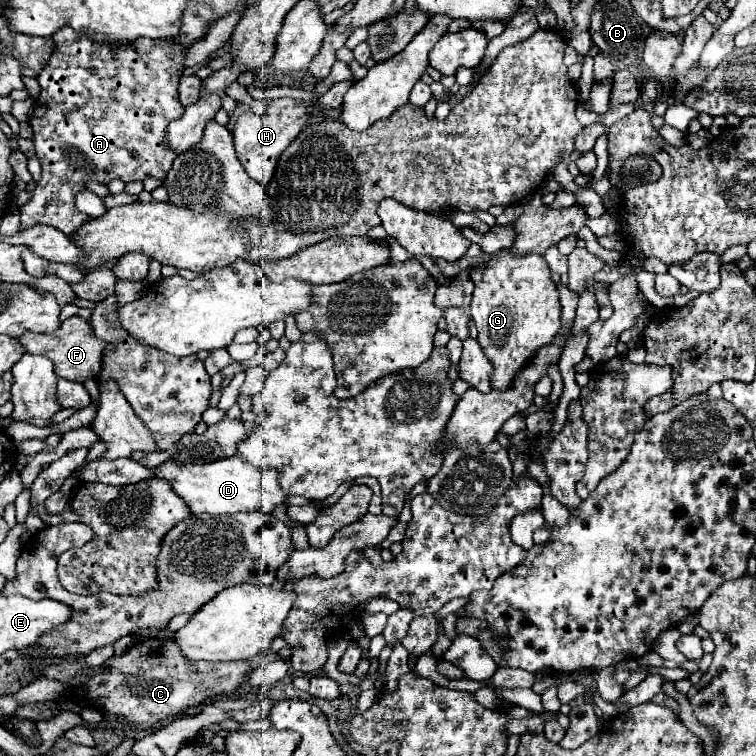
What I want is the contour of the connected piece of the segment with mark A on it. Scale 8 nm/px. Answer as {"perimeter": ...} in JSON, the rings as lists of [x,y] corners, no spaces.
{"perimeter":[[[63,26],[63,30],[55,32],[53,34],[55,42],[57,42],[57,48],[55,48],[55,54],[51,54],[51,60],[47,64],[47,68],[43,68],[43,72],[37,76],[37,82],[41,86],[41,94],[37,98],[37,104],[35,104],[35,110],[33,110],[33,116],[31,116],[31,128],[33,128],[33,142],[35,142],[35,152],[37,152],[37,158],[41,160],[41,168],[43,168],[43,178],[41,182],[37,184],[37,188],[33,190],[33,198],[21,208],[21,228],[29,228],[29,226],[35,226],[35,224],[47,224],[47,226],[53,226],[57,230],[61,230],[63,234],[71,236],[75,234],[75,230],[87,222],[87,214],[79,212],[75,208],[75,194],[79,190],[85,188],[85,180],[95,180],[95,182],[101,182],[101,184],[107,184],[111,182],[113,178],[119,178],[123,182],[143,182],[143,178],[159,178],[163,180],[167,176],[167,170],[171,168],[173,164],[173,158],[177,156],[173,150],[167,148],[165,144],[165,138],[167,138],[167,126],[171,120],[177,120],[185,108],[179,104],[177,100],[177,84],[179,84],[179,78],[181,78],[181,72],[183,72],[183,58],[185,58],[185,50],[181,46],[171,46],[169,42],[163,42],[163,40],[155,40],[151,42],[149,46],[143,42],[147,42],[149,38],[145,40],[139,40],[139,42],[133,42],[131,46],[121,46],[121,48],[115,48],[115,46],[103,46],[99,42],[93,42],[85,32],[75,32],[71,26]]]}

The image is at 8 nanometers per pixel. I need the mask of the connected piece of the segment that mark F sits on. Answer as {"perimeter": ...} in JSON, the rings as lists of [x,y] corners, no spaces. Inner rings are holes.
{"perimeter":[[[71,316],[65,322],[61,322],[59,330],[51,332],[51,334],[35,334],[35,332],[27,332],[23,336],[19,336],[19,342],[23,344],[25,352],[29,354],[39,354],[39,356],[47,356],[53,366],[55,366],[55,374],[59,378],[71,380],[71,382],[85,382],[89,378],[97,378],[99,370],[101,370],[101,356],[103,356],[103,348],[105,342],[101,342],[93,332],[87,320],[83,320],[81,316]]]}

